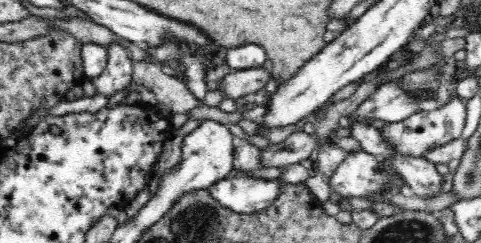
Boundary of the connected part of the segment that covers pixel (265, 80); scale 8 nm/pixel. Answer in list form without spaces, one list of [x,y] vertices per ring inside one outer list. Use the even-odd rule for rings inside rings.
[[[263,66],[244,68],[228,72],[221,79],[219,89],[224,90],[229,99],[234,101],[251,93],[256,94],[260,89],[266,88],[272,78],[273,75]]]

